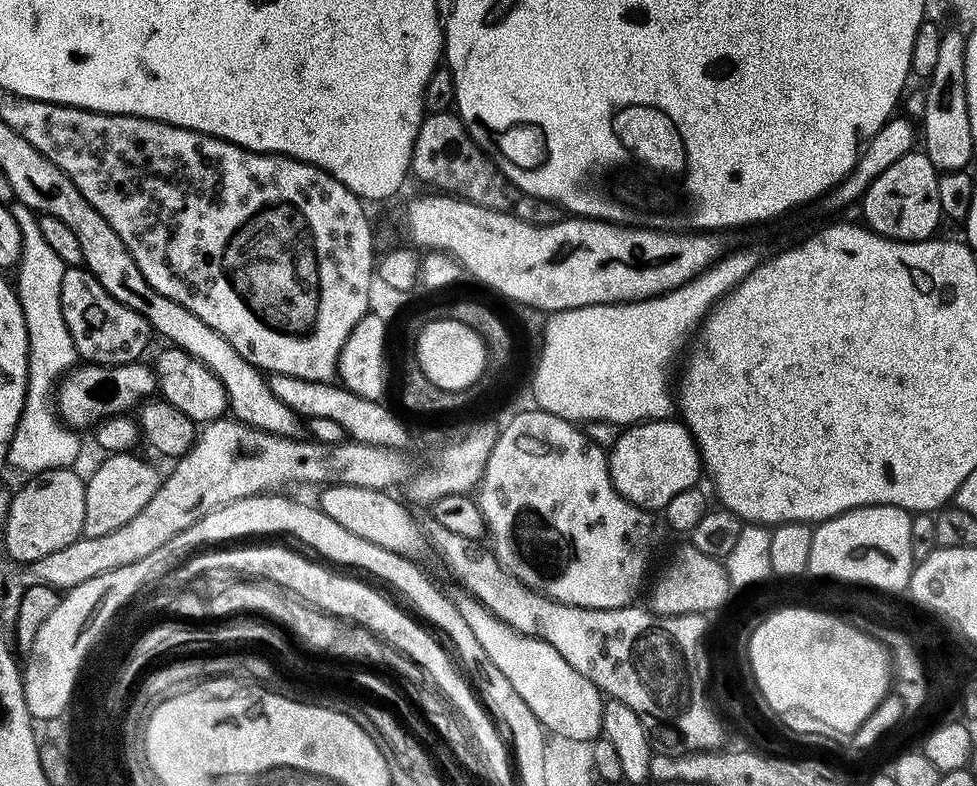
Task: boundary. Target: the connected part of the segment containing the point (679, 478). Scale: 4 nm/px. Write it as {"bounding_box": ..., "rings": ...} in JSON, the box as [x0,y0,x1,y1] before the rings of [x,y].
{"bounding_box":[607,419,702,513],"rings":[[[679,419],[645,420],[623,429],[612,448],[607,449],[608,473],[612,485],[634,506],[659,513],[682,490],[697,487],[702,480],[700,451],[696,440]]]}

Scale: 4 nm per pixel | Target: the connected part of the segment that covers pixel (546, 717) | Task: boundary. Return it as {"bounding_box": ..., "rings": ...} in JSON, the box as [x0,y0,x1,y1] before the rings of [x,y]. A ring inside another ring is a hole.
{"bounding_box":[455,594,606,742],"rings":[[[467,594],[455,597],[458,614],[466,618],[470,630],[474,630],[474,638],[486,650],[486,658],[498,666],[498,670],[514,686],[518,698],[530,706],[534,718],[549,733],[561,735],[565,738],[582,739],[592,742],[601,735],[602,710],[606,703],[605,697],[599,688],[590,682],[554,646],[536,636],[523,636],[506,622],[502,622],[486,605],[480,603],[475,596]]]}

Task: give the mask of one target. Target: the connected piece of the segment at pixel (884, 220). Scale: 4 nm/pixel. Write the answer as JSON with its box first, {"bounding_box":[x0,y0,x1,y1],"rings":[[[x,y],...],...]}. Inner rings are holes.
{"bounding_box":[862,150,942,240],"rings":[[[922,150],[908,152],[894,166],[878,174],[866,190],[862,201],[863,223],[880,236],[891,240],[931,240],[942,221],[938,202],[940,177],[930,158]]]}

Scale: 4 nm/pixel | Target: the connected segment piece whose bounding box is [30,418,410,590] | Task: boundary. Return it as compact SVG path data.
M221 418L210 420L199 429L194 443L185 456L179 457L169 476L165 475L160 481L160 488L118 530L110 530L110 534L101 536L81 535L79 540L70 542L70 546L62 546L62 550L54 550L54 554L46 554L46 558L38 558L30 565L32 580L38 584L46 584L57 590L67 590L87 582L96 575L107 571L118 570L127 564L139 565L154 555L163 544L171 542L175 536L180 536L184 531L191 529L202 517L207 516L223 504L241 500L247 496L272 494L277 490L284 490L287 484L349 484L373 488L379 492L395 489L395 484L403 485L409 479L408 460L405 453L399 448L383 448L381 444L363 444L351 438L345 438L339 444L319 444L311 438L293 438L291 436L275 436L249 424L242 424L235 418Z

